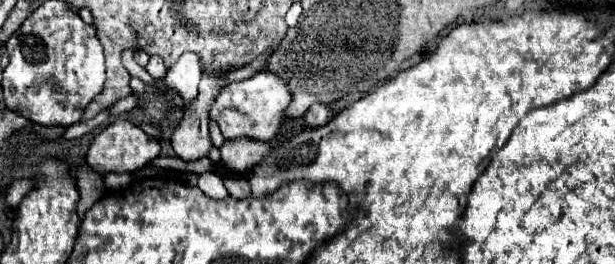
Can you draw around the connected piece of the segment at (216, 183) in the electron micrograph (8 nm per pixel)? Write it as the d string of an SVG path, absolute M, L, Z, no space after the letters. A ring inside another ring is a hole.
M203 173L199 175L199 183L197 187L211 199L227 199L229 193L223 185L223 179L217 173Z

